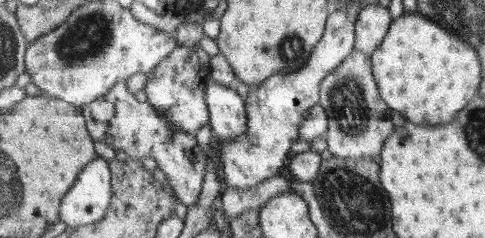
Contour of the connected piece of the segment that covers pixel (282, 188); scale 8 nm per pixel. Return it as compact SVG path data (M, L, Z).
M282 175L271 177L251 189L227 188L222 194L223 211L228 220L240 218L245 212L260 211L270 199L286 192L292 192L291 181Z

